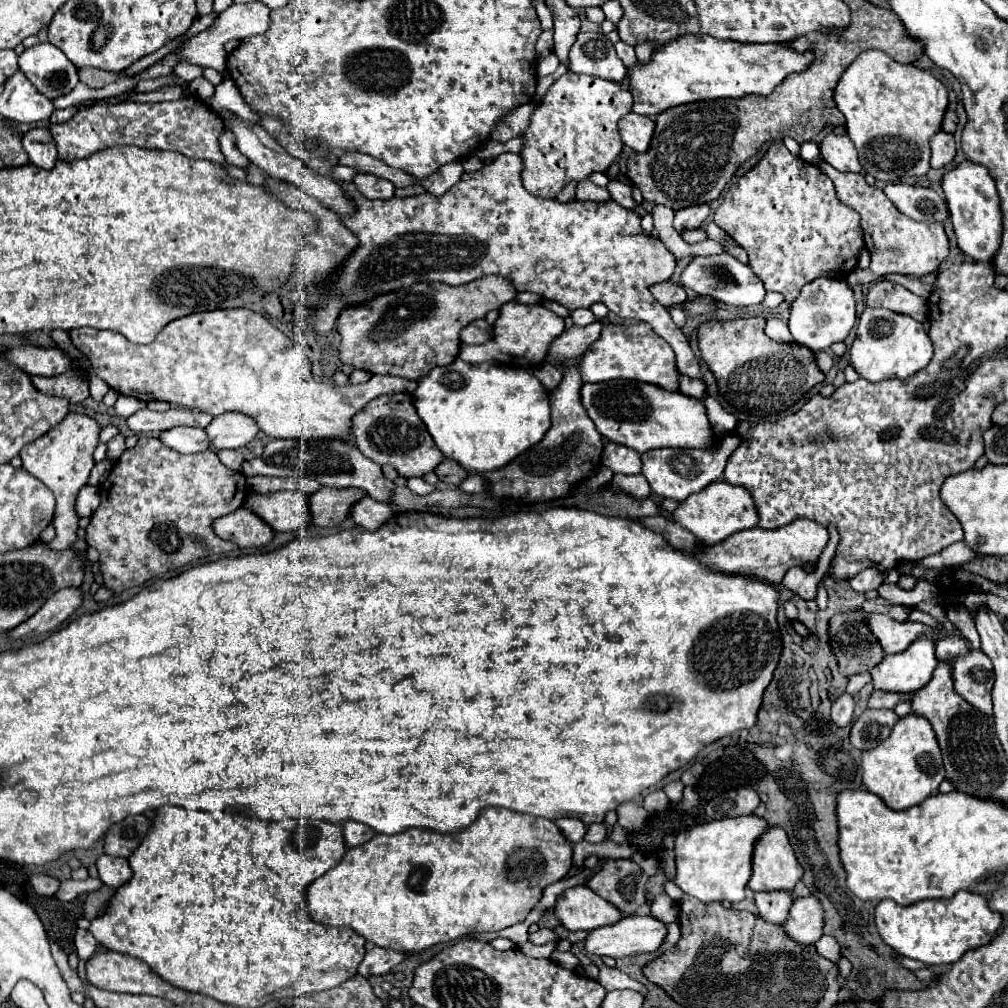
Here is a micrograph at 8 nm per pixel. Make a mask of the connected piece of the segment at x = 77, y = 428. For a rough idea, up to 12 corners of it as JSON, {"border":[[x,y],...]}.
{"border":[[68,413],[20,451],[56,497],[56,539],[76,541],[78,491],[94,467],[100,425]]}

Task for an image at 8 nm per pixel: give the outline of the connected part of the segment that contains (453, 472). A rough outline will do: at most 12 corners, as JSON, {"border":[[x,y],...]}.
{"border":[[444,459],[434,473],[442,483],[460,487],[468,477],[462,465]]}

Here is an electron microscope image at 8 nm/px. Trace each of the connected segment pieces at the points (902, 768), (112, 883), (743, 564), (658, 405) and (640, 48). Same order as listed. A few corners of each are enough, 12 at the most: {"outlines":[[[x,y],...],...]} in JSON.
{"outlines":[[[902,717],[862,753],[862,781],[896,811],[944,781],[930,721]],[[102,855],[96,861],[100,879],[118,889],[132,879],[128,859]],[[808,519],[746,529],[696,555],[706,567],[778,585],[812,565],[828,529]],[[652,383],[582,385],[612,443],[644,453],[716,445],[704,399]],[[643,42],[634,47],[641,63],[650,61],[655,45]]]}

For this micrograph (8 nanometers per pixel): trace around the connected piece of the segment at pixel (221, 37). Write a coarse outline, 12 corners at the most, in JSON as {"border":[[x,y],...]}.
{"border":[[262,1],[232,5],[182,47],[182,61],[226,69],[224,45],[264,33]]}

